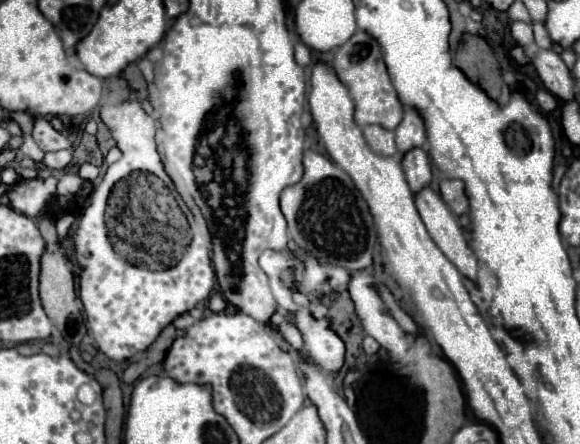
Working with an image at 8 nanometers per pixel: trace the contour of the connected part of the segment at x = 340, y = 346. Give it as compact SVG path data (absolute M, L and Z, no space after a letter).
M294 291L294 301L298 305L302 305L302 309L294 315L294 323L304 335L306 357L312 359L324 373L334 377L336 371L344 363L344 343L342 343L342 339L328 329L326 319L316 321L316 319L310 317L310 311L308 311L310 303L308 303L306 295Z

